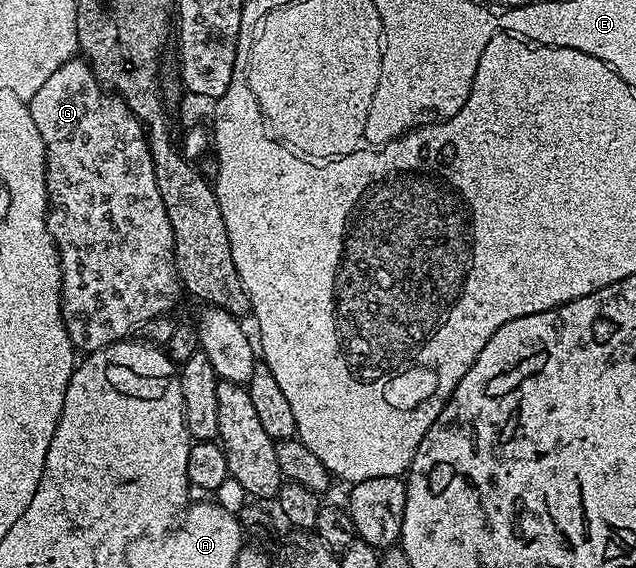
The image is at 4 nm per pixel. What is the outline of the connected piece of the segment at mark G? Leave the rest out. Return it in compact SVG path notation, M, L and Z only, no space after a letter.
M73 58L62 64L49 76L45 86L41 86L41 90L37 90L37 94L33 94L29 107L33 126L37 126L37 131L41 134L41 142L45 146L47 155L47 229L51 237L55 239L55 245L59 251L59 265L63 275L61 297L63 321L76 349L80 353L90 354L98 348L108 348L111 344L126 341L134 333L131 332L134 328L139 328L142 324L157 319L162 312L167 312L174 306L175 299L178 298L179 292L181 293L181 285L179 275L175 273L173 226L169 226L169 214L165 214L165 202L161 198L161 190L157 186L155 167L143 123L129 110L129 106L121 97L104 89L86 59Z

